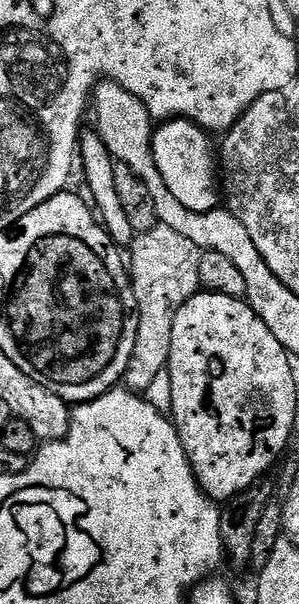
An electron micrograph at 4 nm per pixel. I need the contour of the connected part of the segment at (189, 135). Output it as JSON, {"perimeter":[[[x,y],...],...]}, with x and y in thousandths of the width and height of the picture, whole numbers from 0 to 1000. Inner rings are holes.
{"perimeter":[[[579,197],[505,227],[508,265],[555,305],[555,316],[612,344],[699,353],[732,333],[732,286],[719,278],[719,247],[699,242],[702,222],[666,207],[615,197]]]}

